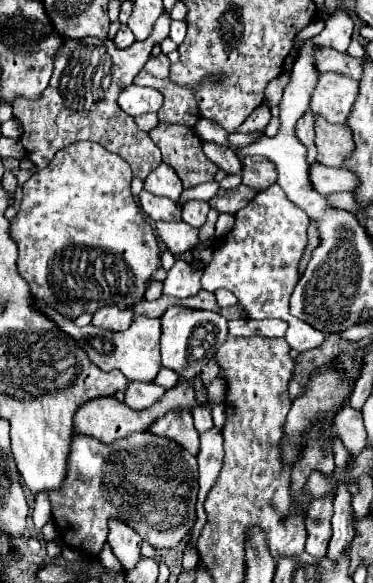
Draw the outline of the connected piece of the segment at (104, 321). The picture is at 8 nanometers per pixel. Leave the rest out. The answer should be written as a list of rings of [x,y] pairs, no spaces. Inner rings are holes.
[[[100,308],[94,314],[92,326],[104,328],[110,332],[124,332],[132,324],[132,310],[118,310],[118,308]]]

